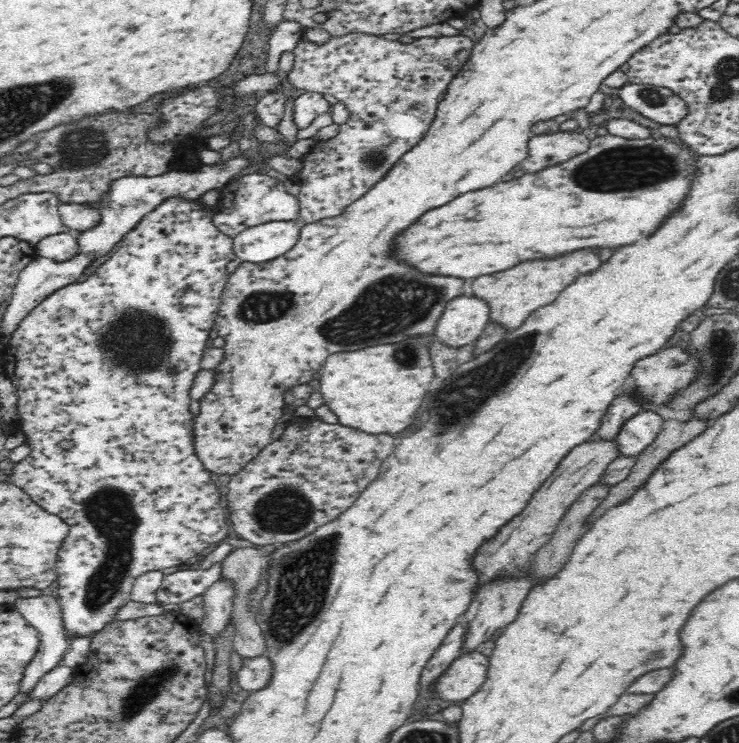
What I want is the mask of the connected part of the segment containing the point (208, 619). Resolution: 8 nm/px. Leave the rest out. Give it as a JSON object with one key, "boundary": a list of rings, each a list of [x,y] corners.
{"boundary":[[[221,578],[203,594],[204,618],[199,630],[214,638],[231,620],[236,598],[234,580]]]}

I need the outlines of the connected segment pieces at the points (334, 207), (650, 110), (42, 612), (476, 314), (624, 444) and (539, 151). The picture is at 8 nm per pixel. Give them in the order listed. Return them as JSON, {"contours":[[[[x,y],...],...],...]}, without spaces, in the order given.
{"contours":[[[[350,32],[344,36],[330,36],[324,44],[314,44],[310,40],[300,40],[292,50],[295,61],[292,68],[287,73],[288,80],[299,90],[314,91],[324,94],[333,95],[338,102],[345,105],[349,110],[350,116],[346,123],[340,125],[340,132],[338,136],[334,136],[327,141],[318,141],[312,146],[312,149],[303,155],[300,160],[302,161],[302,168],[300,172],[293,178],[299,185],[300,190],[297,195],[298,202],[300,203],[300,221],[301,223],[314,223],[317,220],[322,220],[328,217],[338,216],[344,212],[344,209],[364,196],[369,188],[372,188],[391,168],[400,160],[400,157],[414,148],[420,140],[424,138],[428,132],[430,125],[435,117],[436,109],[438,108],[438,100],[442,98],[445,88],[451,82],[453,76],[460,70],[460,67],[466,62],[473,49],[473,42],[466,36],[442,36],[440,38],[418,38],[411,43],[400,42],[400,40],[388,40],[384,36],[377,36],[377,34],[365,34],[364,32]]],[[[628,83],[618,90],[621,101],[638,114],[661,125],[676,125],[690,114],[690,108],[680,95],[655,84]]],[[[40,595],[38,597],[29,598],[18,597],[11,607],[18,611],[34,628],[38,629],[40,633],[38,652],[36,652],[32,660],[25,666],[19,687],[17,688],[18,694],[32,697],[32,692],[34,692],[38,680],[61,662],[64,653],[69,647],[69,639],[62,616],[62,607],[56,597],[52,595]]],[[[467,294],[450,300],[433,334],[438,342],[448,348],[462,348],[475,344],[488,323],[488,305]]],[[[642,412],[628,420],[616,438],[616,449],[620,457],[638,459],[660,434],[662,422],[662,416],[654,412]]],[[[580,131],[540,133],[530,140],[530,154],[520,164],[526,172],[538,172],[548,164],[558,164],[586,152],[591,140]]]]}

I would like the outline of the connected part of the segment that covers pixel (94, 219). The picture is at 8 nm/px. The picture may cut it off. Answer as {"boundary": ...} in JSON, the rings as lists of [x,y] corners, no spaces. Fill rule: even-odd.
{"boundary":[[[60,203],[59,215],[64,225],[74,233],[86,232],[102,222],[102,209],[88,206],[88,203]]]}

